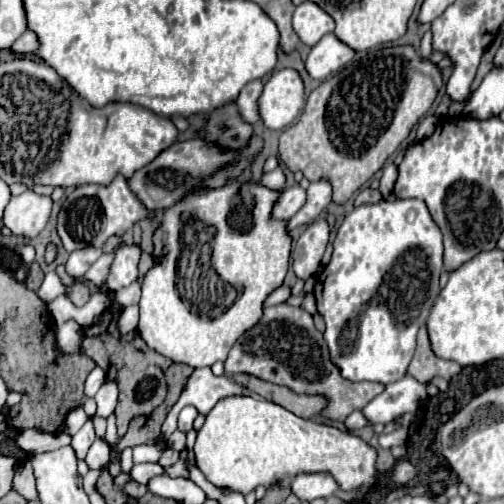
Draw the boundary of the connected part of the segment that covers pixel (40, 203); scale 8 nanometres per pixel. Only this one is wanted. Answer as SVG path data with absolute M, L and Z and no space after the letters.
M27 189L25 193L9 201L3 215L3 225L11 231L13 237L33 239L47 225L51 205L53 205L51 197L43 197Z

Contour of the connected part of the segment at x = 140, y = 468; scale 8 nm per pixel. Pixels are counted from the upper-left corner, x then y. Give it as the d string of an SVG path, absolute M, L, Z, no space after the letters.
M135 463L133 469L131 469L131 473L129 473L129 477L131 477L133 481L145 485L145 479L149 477L149 469L147 469L147 465L145 465L145 463L139 463L139 465Z

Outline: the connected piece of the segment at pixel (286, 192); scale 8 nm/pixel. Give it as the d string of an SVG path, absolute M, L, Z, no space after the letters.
M295 185L295 187L285 187L281 193L279 193L279 199L275 201L275 207L271 211L271 217L273 219L281 219L281 221L287 221L291 219L305 203L305 191Z

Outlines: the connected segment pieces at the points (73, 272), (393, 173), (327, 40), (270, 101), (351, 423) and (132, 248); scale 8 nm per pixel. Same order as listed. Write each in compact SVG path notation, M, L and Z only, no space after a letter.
M85 247L85 249L79 249L79 251L73 251L65 263L65 271L73 277L73 279L81 279L87 269L99 259L103 251L97 249L97 247Z
M387 163L385 169L383 169L383 175L381 175L381 195L383 197L389 197L391 191L393 191L393 185L395 185L395 179L397 179L397 165L395 163Z
M327 33L311 51L305 61L305 67L313 79L323 81L327 75L343 67L353 59L355 51L339 41L333 33Z
M295 69L275 71L259 99L259 113L269 129L291 125L305 105L305 85Z
M353 411L353 413L345 419L345 427L347 427L347 431L363 429L363 427L367 427L367 419L363 417L363 413L361 413L361 411Z
M125 245L123 249L117 251L115 261L111 265L109 279L107 279L109 291L117 291L117 289L127 287L133 281L137 281L139 255L141 255L141 249L137 245Z

